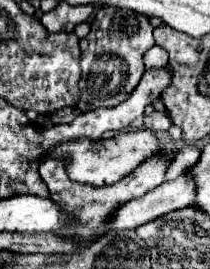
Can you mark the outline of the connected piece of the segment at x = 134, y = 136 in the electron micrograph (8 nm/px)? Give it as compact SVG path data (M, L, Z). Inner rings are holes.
M136 129L136 131L118 133L112 139L100 139L100 141L78 139L74 143L62 143L54 151L50 151L48 155L68 159L66 167L68 167L70 179L74 179L78 183L88 183L94 187L104 187L104 185L118 183L120 179L130 175L140 163L144 163L144 159L166 155L166 147L162 145L162 141L152 131Z

